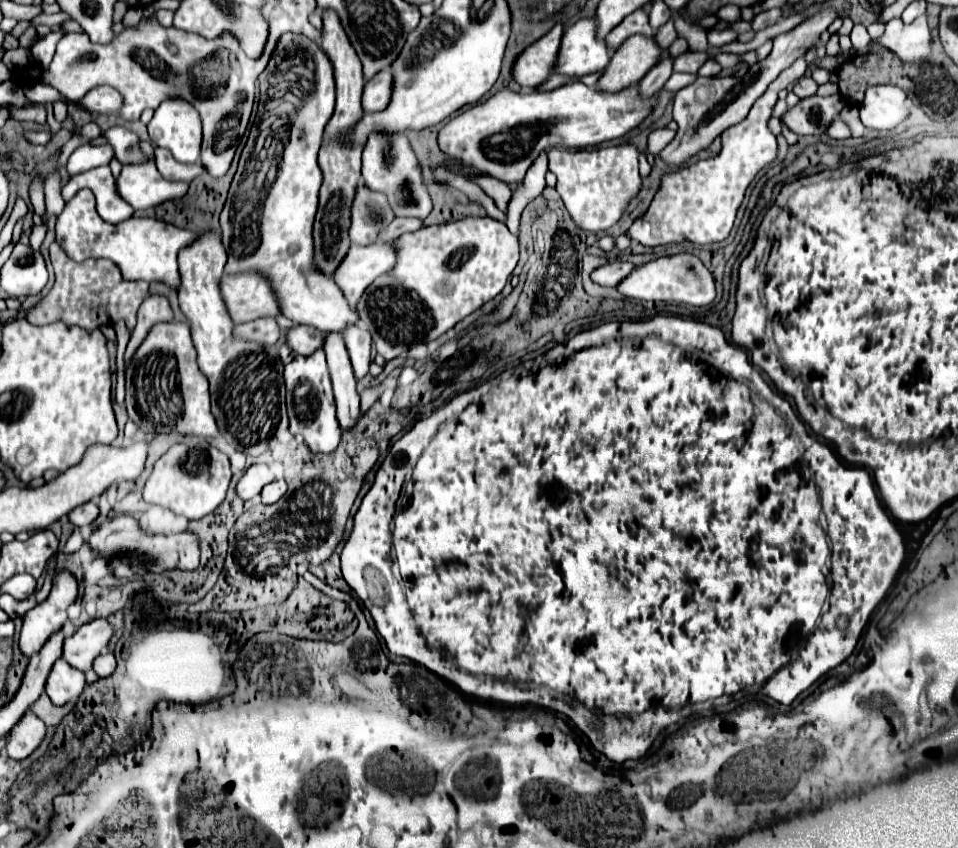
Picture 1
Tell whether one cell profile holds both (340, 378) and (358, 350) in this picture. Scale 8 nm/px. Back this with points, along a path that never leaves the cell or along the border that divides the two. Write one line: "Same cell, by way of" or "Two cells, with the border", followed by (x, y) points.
Two cells, with the border (342, 332), (342, 336), (347, 351), (349, 352), (349, 357), (353, 366), (353, 371), (357, 380)

